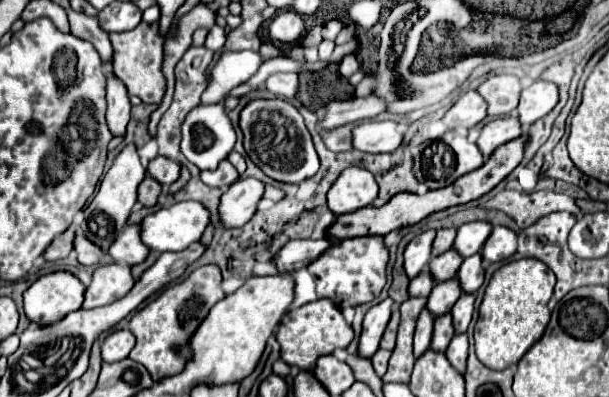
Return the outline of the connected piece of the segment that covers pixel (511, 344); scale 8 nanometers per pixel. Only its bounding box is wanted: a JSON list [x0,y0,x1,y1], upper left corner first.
[474,259,556,371]

